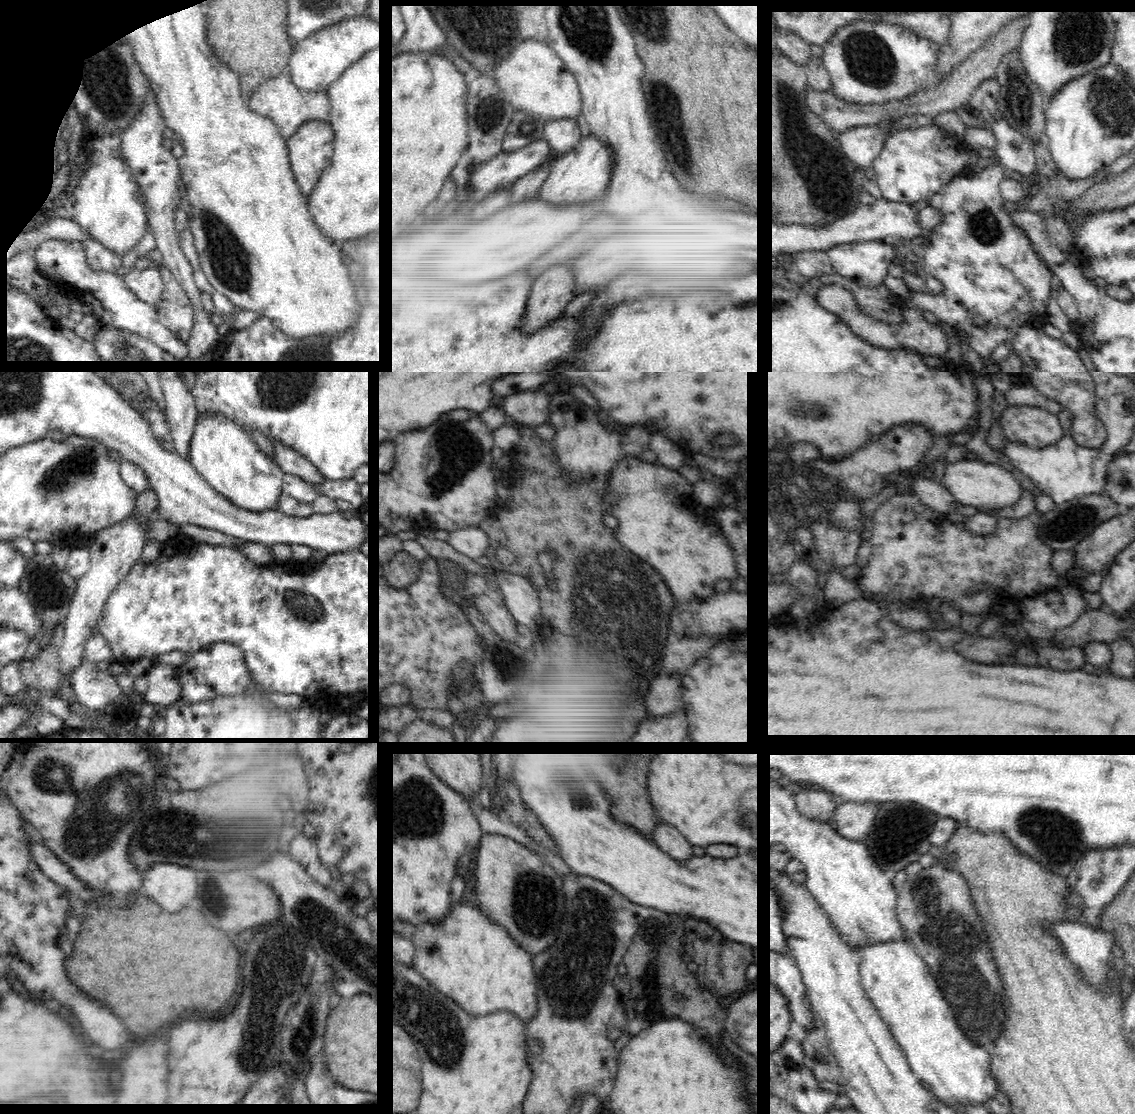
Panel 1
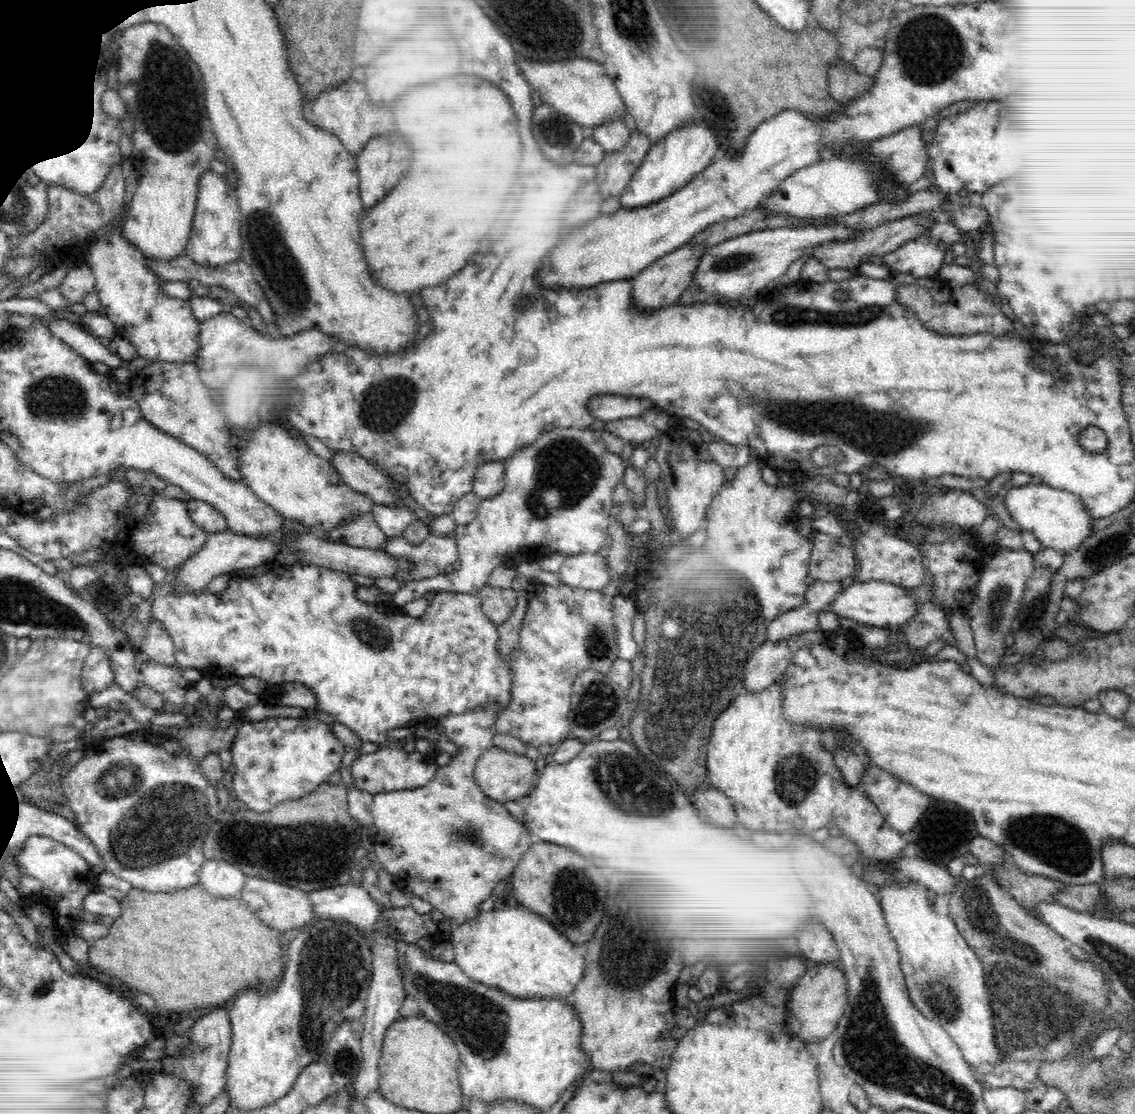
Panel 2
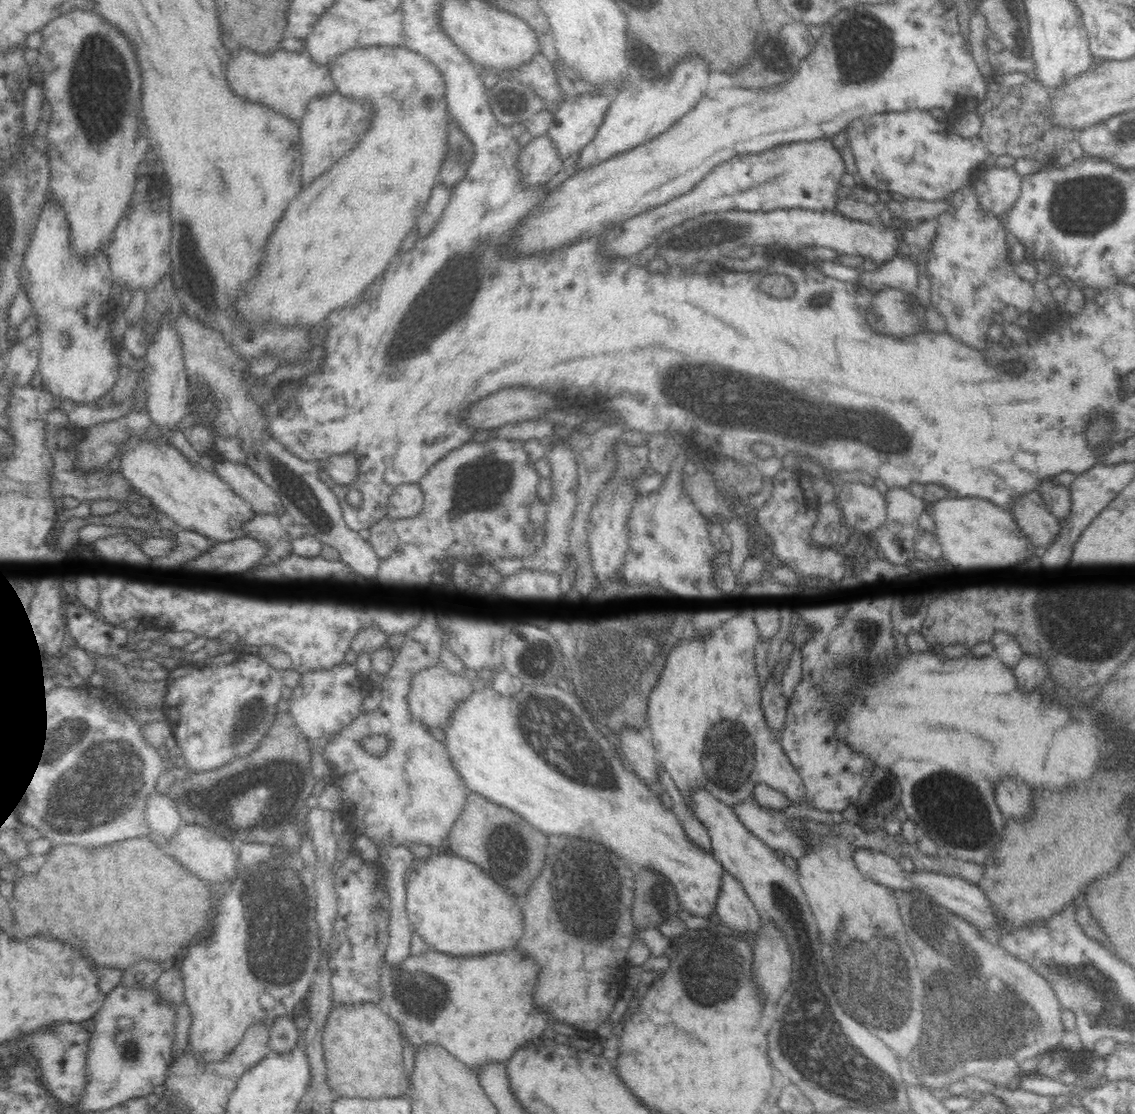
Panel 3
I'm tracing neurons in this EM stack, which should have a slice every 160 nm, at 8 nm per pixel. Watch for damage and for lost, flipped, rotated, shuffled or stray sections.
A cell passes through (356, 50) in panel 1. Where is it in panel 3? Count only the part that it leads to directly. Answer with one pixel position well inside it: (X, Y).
(367, 14)

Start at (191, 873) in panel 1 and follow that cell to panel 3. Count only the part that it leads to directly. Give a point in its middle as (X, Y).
(161, 816)

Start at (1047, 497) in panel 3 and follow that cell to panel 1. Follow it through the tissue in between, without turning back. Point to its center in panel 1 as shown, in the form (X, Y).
(1134, 478)

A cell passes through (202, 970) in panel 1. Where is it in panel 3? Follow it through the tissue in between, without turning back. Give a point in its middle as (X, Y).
(127, 903)

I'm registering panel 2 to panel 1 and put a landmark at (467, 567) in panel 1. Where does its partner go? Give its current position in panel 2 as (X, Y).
(570, 601)

